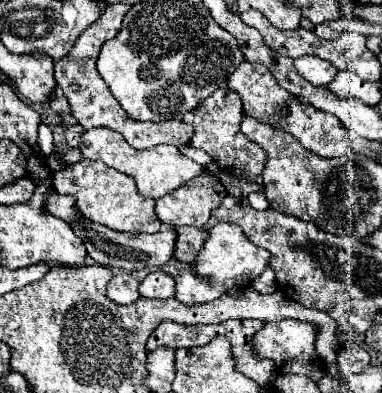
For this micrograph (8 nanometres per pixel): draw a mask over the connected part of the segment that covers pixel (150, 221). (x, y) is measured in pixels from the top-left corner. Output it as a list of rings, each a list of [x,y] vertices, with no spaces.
[[[82,159],[74,167],[56,171],[52,177],[52,185],[58,193],[74,195],[78,201],[76,205],[82,209],[86,217],[110,229],[130,231],[130,233],[158,233],[162,229],[162,221],[154,213],[154,199],[146,199],[138,195],[136,183],[130,175],[110,169],[102,161]]]

